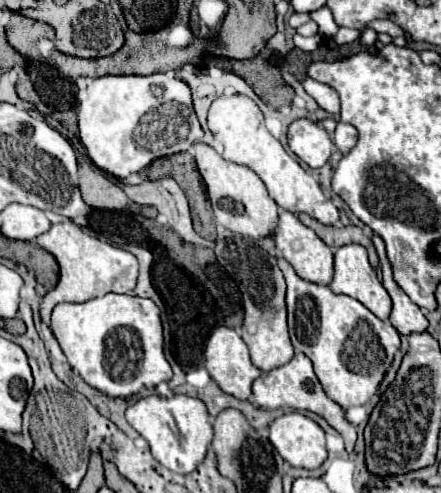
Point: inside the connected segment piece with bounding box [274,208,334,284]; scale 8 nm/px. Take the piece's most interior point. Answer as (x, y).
(311, 258)

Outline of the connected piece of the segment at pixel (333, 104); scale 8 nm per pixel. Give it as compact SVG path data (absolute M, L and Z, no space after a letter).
M306 76L306 78L304 78L304 90L306 90L306 92L318 102L318 106L324 108L326 112L330 112L330 114L340 114L340 100L338 100L336 92L334 92L330 86L326 86L326 84L322 84L322 82L318 82L318 80Z

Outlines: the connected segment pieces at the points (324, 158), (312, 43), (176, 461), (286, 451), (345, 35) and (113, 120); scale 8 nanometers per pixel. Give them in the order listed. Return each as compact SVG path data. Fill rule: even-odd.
M308 118L294 120L288 126L288 146L310 168L324 166L334 152L334 144L328 132L318 122Z
M294 34L294 44L296 44L300 50L304 50L304 52L314 52L314 50L318 48L320 40L322 40L322 38L320 38L320 34L310 36L310 38L300 36L300 34Z
M174 394L172 398L146 396L126 410L126 420L138 434L148 440L152 456L164 468L178 474L190 474L204 460L214 438L206 404L186 394Z
M288 412L270 424L270 442L296 468L318 468L326 460L324 430L300 412Z
M340 27L333 38L338 45L343 45L353 42L354 40L359 38L359 36L359 30Z
M172 72L94 78L86 88L86 98L80 102L78 128L90 160L118 180L124 180L132 172L140 172L156 158L184 152L190 144L200 142L202 138L190 86ZM148 116L150 130L140 132L138 126L142 126L142 120Z

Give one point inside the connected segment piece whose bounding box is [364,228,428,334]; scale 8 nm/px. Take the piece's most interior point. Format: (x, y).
(406, 317)

